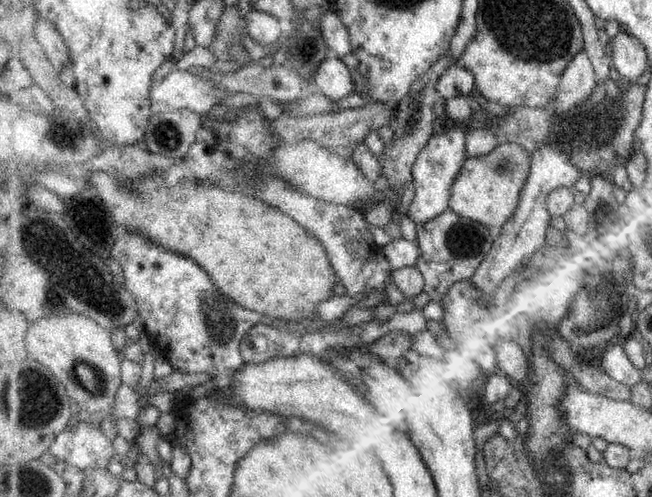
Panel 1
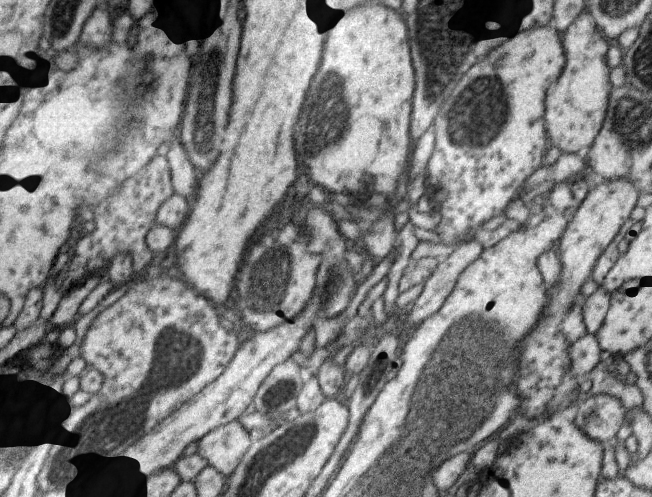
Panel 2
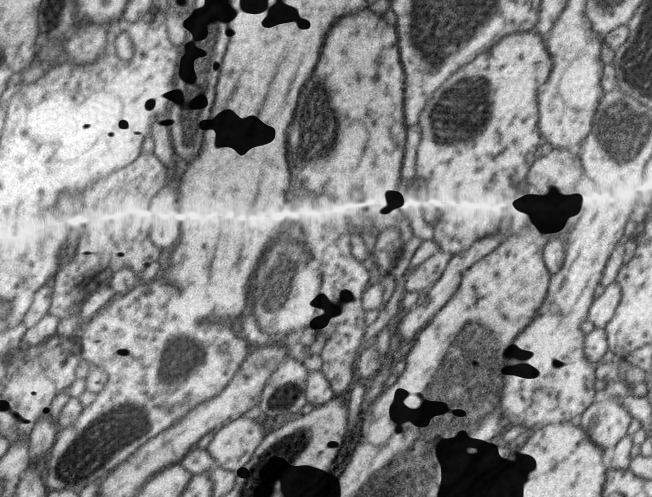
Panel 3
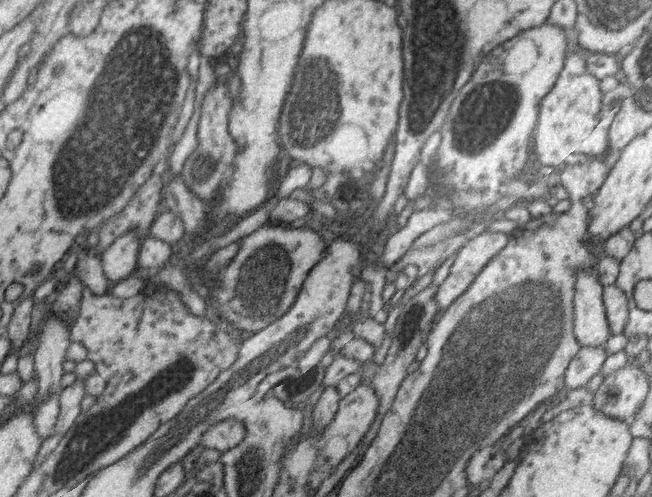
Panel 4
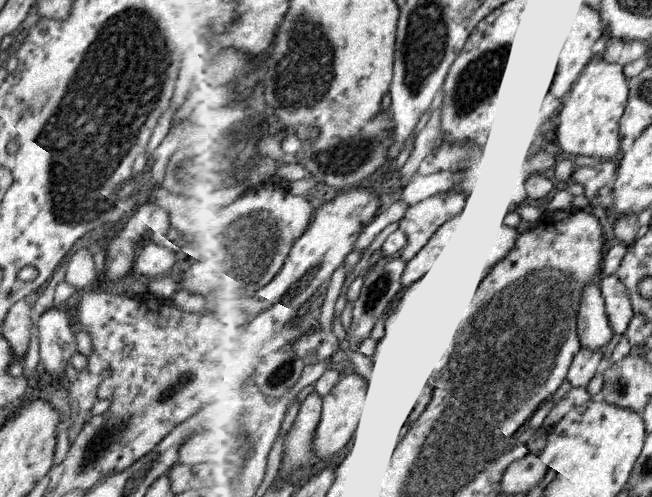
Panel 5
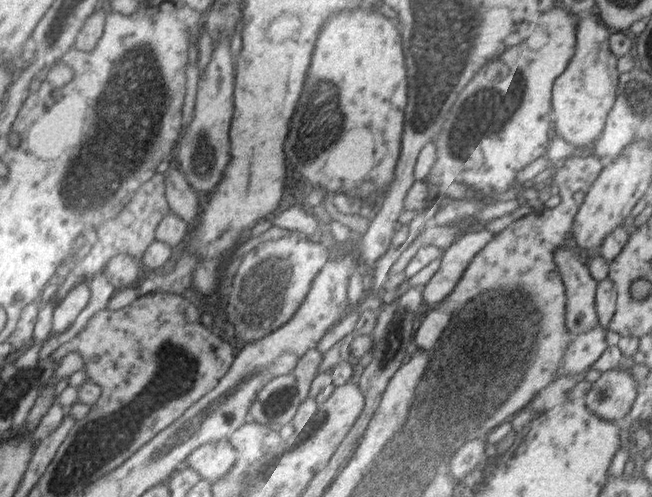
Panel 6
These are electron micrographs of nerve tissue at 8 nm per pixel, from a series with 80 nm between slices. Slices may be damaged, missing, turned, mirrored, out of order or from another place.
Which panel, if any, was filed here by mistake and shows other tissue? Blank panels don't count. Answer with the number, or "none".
1

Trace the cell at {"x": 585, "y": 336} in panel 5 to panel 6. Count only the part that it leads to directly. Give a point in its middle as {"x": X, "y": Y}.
{"x": 581, "y": 318}

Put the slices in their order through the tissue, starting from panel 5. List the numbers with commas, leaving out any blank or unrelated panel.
5, 4, 6, 2, 3

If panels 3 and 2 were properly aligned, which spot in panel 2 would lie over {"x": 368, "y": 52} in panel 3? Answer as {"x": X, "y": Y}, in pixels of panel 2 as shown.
{"x": 378, "y": 51}

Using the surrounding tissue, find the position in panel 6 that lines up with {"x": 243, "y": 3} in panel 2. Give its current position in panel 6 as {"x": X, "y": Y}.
{"x": 236, "y": 16}

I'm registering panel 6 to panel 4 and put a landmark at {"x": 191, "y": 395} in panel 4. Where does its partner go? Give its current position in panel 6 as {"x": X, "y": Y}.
{"x": 194, "y": 401}

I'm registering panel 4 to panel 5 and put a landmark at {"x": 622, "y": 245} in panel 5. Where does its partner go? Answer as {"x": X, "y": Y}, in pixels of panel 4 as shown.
{"x": 622, "y": 248}

